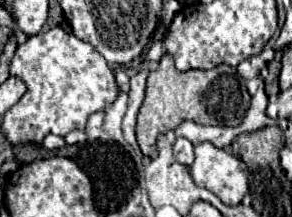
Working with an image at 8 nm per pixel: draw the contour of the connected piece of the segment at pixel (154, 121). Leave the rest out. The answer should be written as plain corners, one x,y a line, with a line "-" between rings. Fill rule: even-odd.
165,53
159,67
149,73
145,101
137,115
137,143
147,157
158,155
155,149
157,135
175,129
181,121
191,119
201,125
237,125
245,117
247,103
243,103
239,75
231,65
217,65
213,69
177,71
173,57

